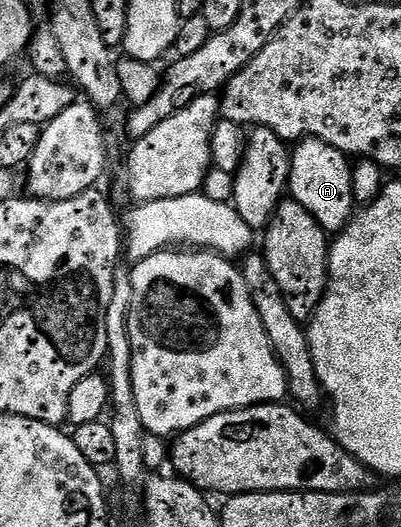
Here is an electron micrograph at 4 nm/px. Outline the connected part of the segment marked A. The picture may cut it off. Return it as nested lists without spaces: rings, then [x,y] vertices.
[[[302,138],[292,147],[289,159],[289,189],[288,197],[294,202],[303,204],[311,216],[330,235],[336,236],[344,230],[355,213],[353,201],[353,166],[350,159],[339,148],[331,148],[318,138]]]

